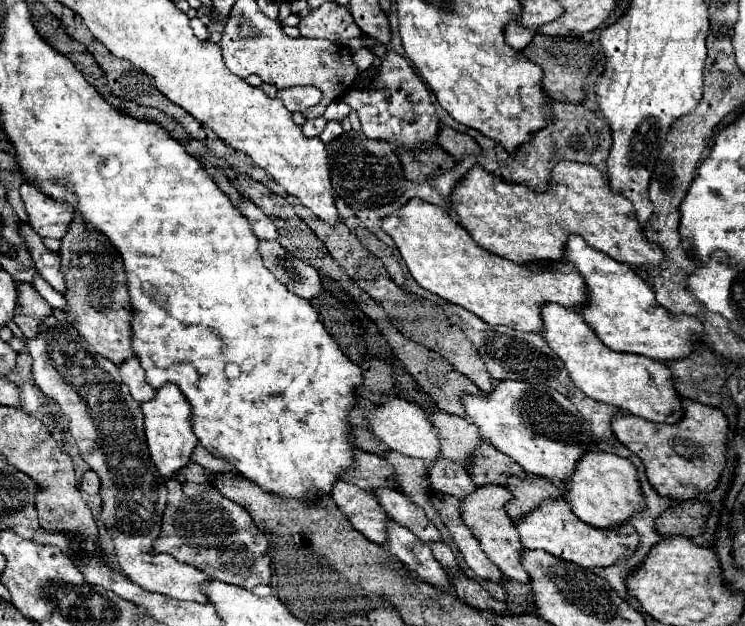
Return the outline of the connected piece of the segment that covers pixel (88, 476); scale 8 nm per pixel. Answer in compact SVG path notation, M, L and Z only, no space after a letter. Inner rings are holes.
M86 471L86 473L84 473L84 479L82 479L82 483L80 483L80 491L82 491L82 493L88 493L88 495L96 495L98 489L100 489L100 479L98 479L98 475L96 475L94 471Z

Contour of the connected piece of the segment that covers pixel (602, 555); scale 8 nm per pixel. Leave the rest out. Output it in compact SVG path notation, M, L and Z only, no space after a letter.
M562 497L556 499L544 499L536 509L532 509L528 515L516 519L514 529L520 535L520 541L526 549L542 549L546 553L558 555L560 559L578 563L580 567L606 567L612 565L620 557L628 557L636 545L638 545L638 535L636 531L628 525L616 525L610 529L600 529L592 527L584 521L580 521L564 503Z

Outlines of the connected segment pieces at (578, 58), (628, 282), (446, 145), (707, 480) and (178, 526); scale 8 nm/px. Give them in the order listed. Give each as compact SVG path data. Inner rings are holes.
M536 33L534 39L522 49L522 55L542 67L542 89L546 95L550 95L550 99L564 103L580 103L584 99L586 75L600 57L600 45L584 37L552 37Z
M570 235L566 239L564 261L580 271L586 285L586 303L576 311L606 347L612 351L648 355L656 361L680 359L694 351L694 343L702 333L698 319L688 315L672 317L662 305L656 305L652 287L646 285L646 281L630 265L618 263L588 247L578 235Z
M442 125L438 129L438 145L444 151L448 151L452 157L456 157L456 161L464 159L466 155L478 155L480 153L478 143L470 135L460 133L460 131L446 127L446 125Z
M682 399L682 419L672 425L652 423L652 421L646 421L642 417L630 415L630 413L616 413L616 415L612 415L610 427L612 427L614 437L622 445L626 445L634 455L638 455L642 459L650 485L654 487L654 491L658 491L664 497L684 501L684 499L694 499L700 493L714 489L714 485L720 477L720 471L726 465L726 443L724 441L726 441L726 433L728 433L728 423L726 423L724 413L718 407L702 405L692 399Z
M216 489L194 495L186 499L186 503L180 507L166 505L164 519L162 519L162 533L154 541L154 553L170 553L174 559L208 573L210 579L220 579L220 581L226 581L226 583L232 583L232 585L238 585L250 591L260 583L268 583L272 577L266 537L262 535L262 531L256 527L256 523L252 521L252 517L242 505L226 499Z

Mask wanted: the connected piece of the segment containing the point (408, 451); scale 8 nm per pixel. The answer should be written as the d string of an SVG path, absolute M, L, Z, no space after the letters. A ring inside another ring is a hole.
M384 395L382 401L370 411L368 425L370 425L370 431L392 451L398 451L398 453L408 455L408 457L428 459L428 461L434 461L440 455L440 445L438 445L438 439L436 439L436 431L434 431L432 423L428 423L426 413L418 405L408 403L400 397Z

